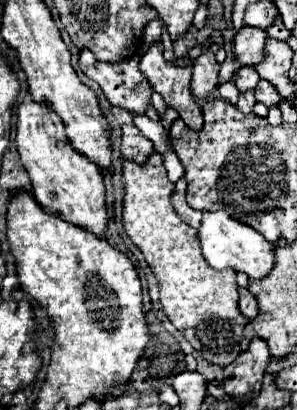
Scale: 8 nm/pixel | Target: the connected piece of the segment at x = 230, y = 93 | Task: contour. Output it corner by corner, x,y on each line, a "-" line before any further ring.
228,81
228,83
224,83
224,85
220,85
220,87
218,87
218,95
220,95
220,97
222,97
224,101
228,101
228,103
236,105
236,101
238,101
238,95
240,95
240,91
236,89
234,81

